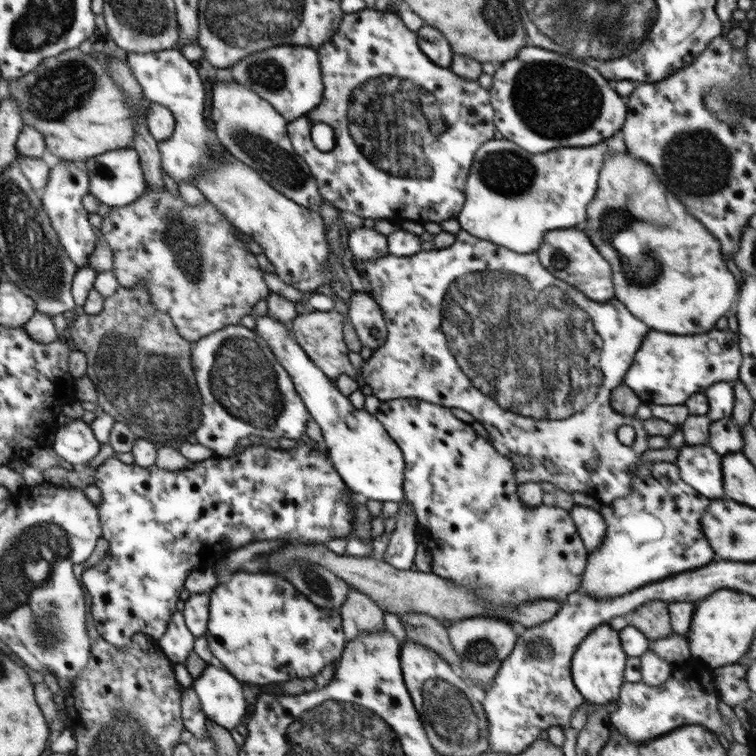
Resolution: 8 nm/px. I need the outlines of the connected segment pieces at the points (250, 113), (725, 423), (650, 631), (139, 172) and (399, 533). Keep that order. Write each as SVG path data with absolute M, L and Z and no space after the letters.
M218 82L212 92L211 122L214 122L214 134L229 154L256 170L268 185L285 197L320 213L322 198L316 179L306 161L294 151L287 131L289 121L267 100L236 82Z
M732 416L714 421L710 426L710 438L704 442L710 445L720 456L741 451L745 440L740 427L734 423Z
M650 600L650 602L642 604L631 612L628 621L650 642L668 638L673 632L668 603L660 600Z
M132 147L118 148L93 156L85 161L90 183L90 195L94 195L100 204L110 207L120 207L138 200L147 188L145 176L141 167L139 154Z
M404 498L396 515L396 528L390 534L390 542L383 554L383 560L397 569L410 569L418 545L415 535L417 523L412 504Z

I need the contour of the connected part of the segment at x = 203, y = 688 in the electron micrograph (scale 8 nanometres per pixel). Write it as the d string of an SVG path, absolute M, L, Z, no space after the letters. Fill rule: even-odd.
M208 663L202 674L193 680L193 689L208 720L225 730L241 729L249 703L244 698L243 683L226 669Z

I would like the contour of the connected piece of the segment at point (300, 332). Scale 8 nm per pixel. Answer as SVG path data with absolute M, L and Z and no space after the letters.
M335 309L330 311L309 310L304 314L298 314L297 317L290 322L290 332L297 341L299 346L304 350L308 359L330 380L333 382L340 374L354 374L354 367L348 359L349 350L343 337L343 326L348 321L348 316L339 313Z

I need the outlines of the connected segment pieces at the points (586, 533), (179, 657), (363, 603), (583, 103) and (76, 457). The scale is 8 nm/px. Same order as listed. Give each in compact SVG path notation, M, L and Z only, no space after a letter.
M575 505L569 511L574 519L578 534L586 546L588 554L596 552L596 548L602 546L602 540L606 536L606 521L599 510L584 505Z
M176 610L168 620L168 628L158 639L162 652L174 663L182 663L194 650L195 636L188 630L183 613Z
M350 587L344 603L339 608L344 631L344 641L370 631L382 631L384 626L383 610L368 595Z
M527 44L526 48L518 52L518 56L499 64L492 77L488 92L490 103L494 107L494 126L504 139L511 140L532 154L548 152L560 146L596 146L612 136L619 135L626 120L628 107L625 98L613 89L610 80L600 76L596 68L575 57L570 60L556 52Z
M69 419L61 425L50 445L60 458L76 467L84 467L100 450L100 441L83 419Z

